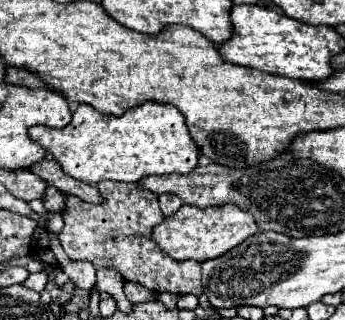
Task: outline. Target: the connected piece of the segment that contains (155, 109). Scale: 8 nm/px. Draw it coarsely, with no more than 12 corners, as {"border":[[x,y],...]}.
{"border":[[153,100],[121,116],[79,104],[29,136],[93,186],[187,172],[181,112]]}

